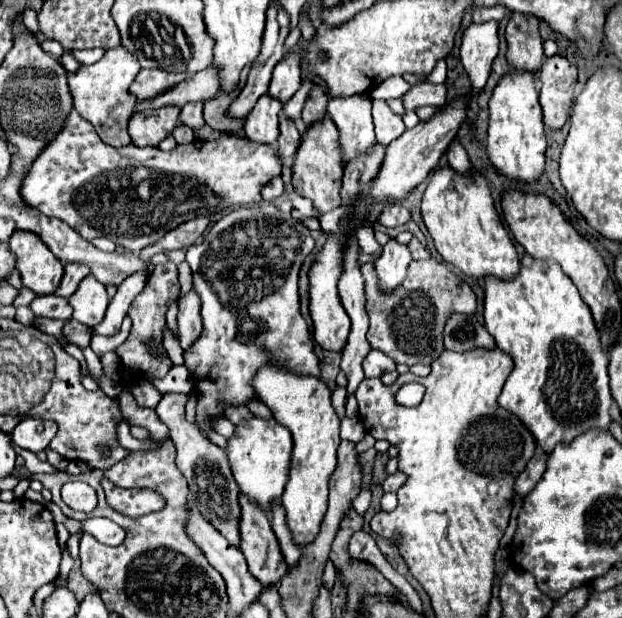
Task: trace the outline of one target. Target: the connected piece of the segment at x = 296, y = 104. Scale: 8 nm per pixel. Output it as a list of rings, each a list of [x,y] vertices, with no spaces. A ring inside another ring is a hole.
[[[305,81],[303,83],[303,87],[297,91],[297,95],[293,95],[291,97],[291,101],[287,101],[287,105],[283,105],[283,113],[285,115],[291,115],[291,119],[295,119],[295,121],[299,121],[299,117],[301,117],[301,111],[303,111],[303,101],[307,99],[307,93],[311,91],[311,87],[313,85],[317,85],[315,81]]]

